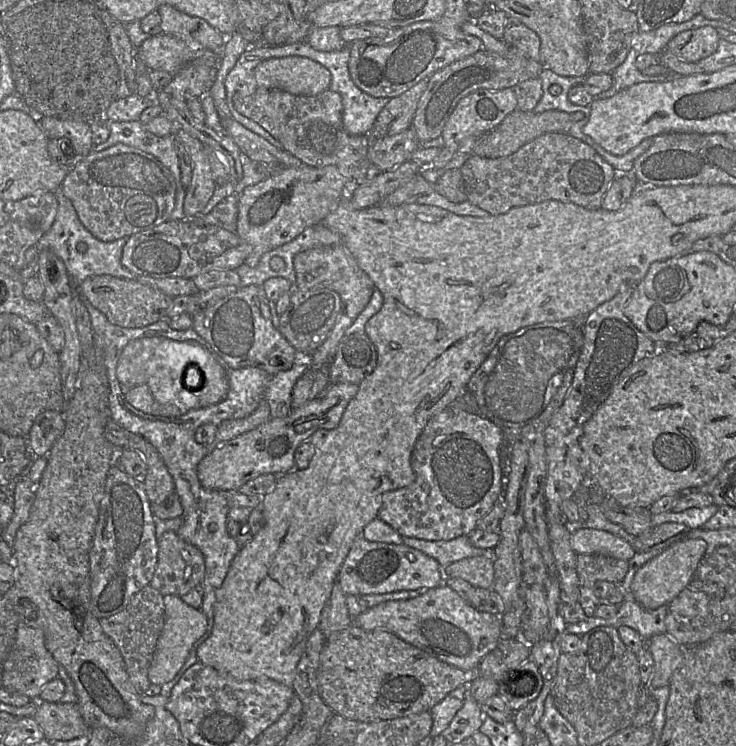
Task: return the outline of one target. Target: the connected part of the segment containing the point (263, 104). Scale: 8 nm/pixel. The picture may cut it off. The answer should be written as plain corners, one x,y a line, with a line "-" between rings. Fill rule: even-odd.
257,87
254,94
251,95
242,95
236,92
233,95
233,104
240,114
258,123
281,143
284,150
304,164
320,168
330,165
336,166
340,173
348,179
349,183
353,183
351,187
370,182
382,173
368,157
368,134
351,135
344,129
342,97
339,93
329,88
314,96
301,96
281,89

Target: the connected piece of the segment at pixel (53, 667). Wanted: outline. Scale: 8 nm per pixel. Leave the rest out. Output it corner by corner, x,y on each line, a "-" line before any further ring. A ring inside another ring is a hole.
19,622
15,643
3,665
2,685
26,695
31,700
38,700
46,684
58,678
59,663
45,646
42,630

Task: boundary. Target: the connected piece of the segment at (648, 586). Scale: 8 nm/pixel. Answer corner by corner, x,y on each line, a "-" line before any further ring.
681,539
647,561
634,575
631,592
635,601
645,609
654,610
669,603
684,589
695,575
704,557
707,544
702,539

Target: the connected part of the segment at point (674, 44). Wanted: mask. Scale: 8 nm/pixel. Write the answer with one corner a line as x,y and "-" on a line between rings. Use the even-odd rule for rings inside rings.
712,26
689,29
673,37
667,49
684,61
697,63
717,50
720,37

